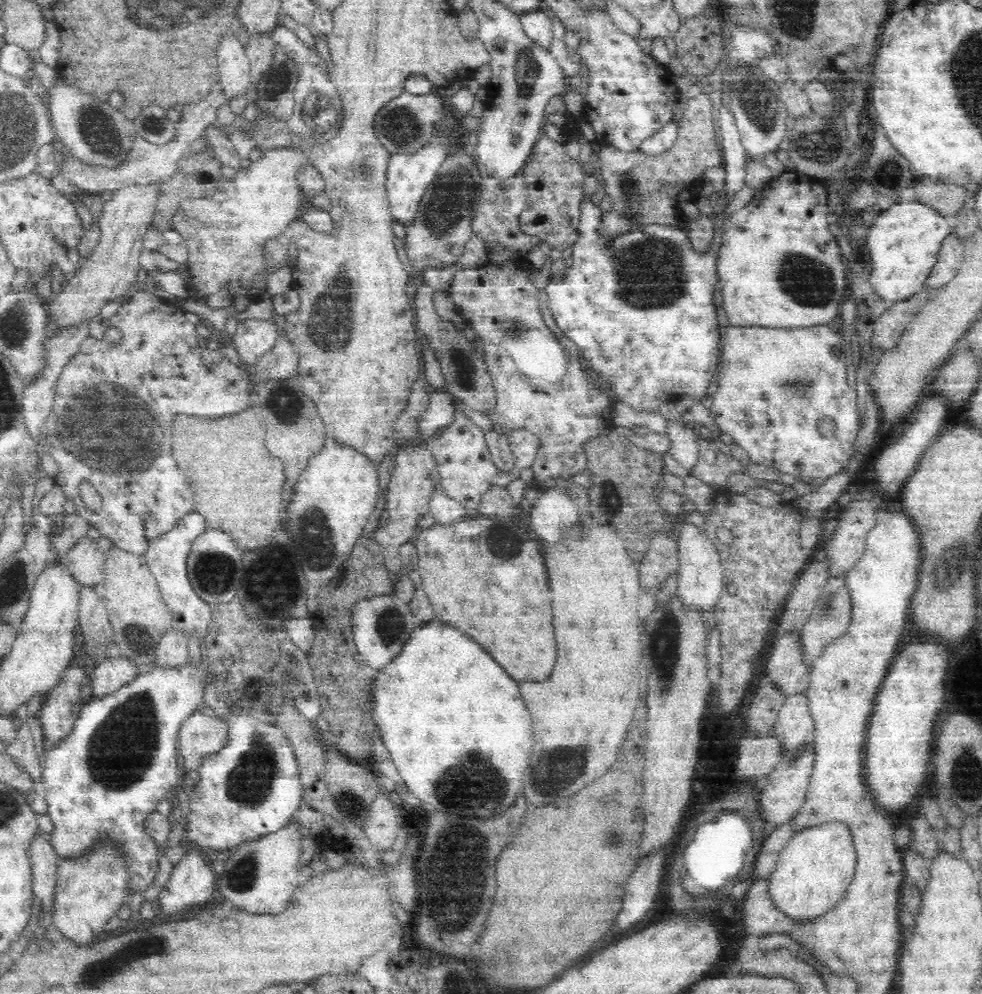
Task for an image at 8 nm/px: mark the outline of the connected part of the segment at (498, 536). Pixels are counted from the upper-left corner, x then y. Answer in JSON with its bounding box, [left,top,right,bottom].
[411,515,556,680]

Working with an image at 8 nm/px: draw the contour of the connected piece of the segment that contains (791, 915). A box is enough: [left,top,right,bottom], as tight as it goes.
[767,825,855,929]

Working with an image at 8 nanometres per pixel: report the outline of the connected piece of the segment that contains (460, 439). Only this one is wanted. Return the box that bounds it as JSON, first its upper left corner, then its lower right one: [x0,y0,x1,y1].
[430,407,542,508]

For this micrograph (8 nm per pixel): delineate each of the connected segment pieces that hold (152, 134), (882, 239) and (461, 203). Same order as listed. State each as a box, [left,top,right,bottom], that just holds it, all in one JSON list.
[[134,104,175,145],[864,202,951,302],[402,147,482,274]]

